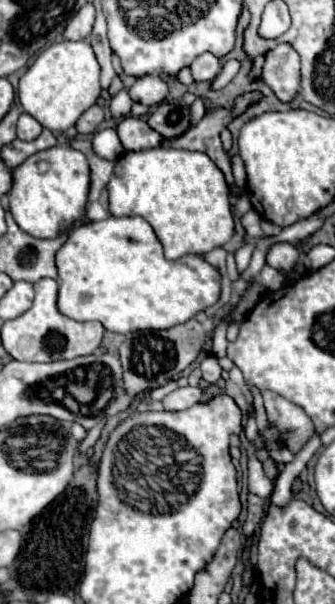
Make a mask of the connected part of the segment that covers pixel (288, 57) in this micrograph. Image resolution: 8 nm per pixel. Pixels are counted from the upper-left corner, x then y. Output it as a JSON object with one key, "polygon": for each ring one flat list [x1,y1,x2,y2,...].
{"polygon":[[279,43,267,53,263,79,281,101,293,101,299,93,299,55,289,43]]}

